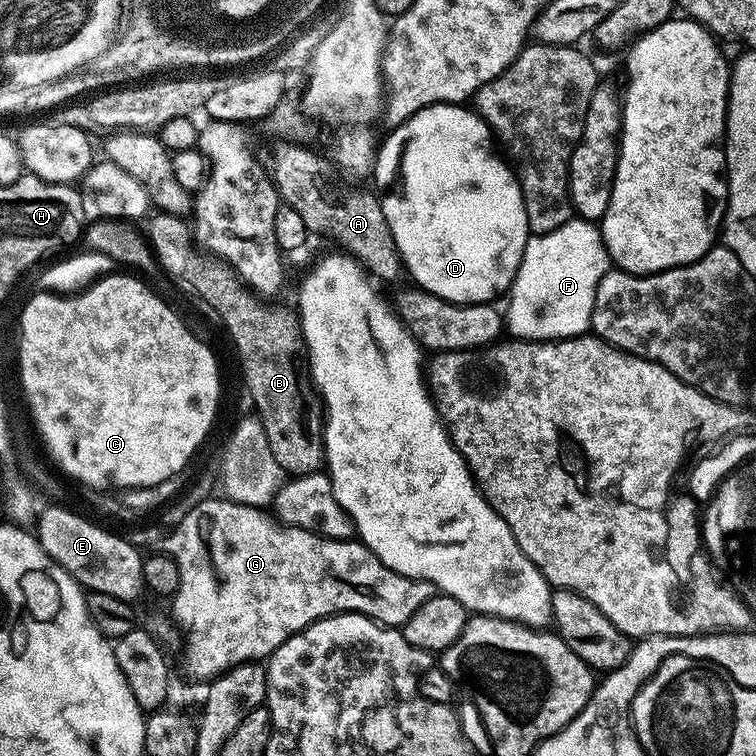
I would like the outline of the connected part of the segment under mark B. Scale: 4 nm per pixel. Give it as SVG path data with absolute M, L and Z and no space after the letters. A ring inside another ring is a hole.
M156 210L143 221L142 232L155 256L155 263L159 271L162 270L172 280L193 288L198 295L204 296L205 305L217 311L216 320L224 323L228 331L231 347L234 349L235 359L240 359L238 372L247 377L249 387L247 395L251 396L255 412L266 430L266 442L270 442L270 451L278 466L289 477L309 476L312 472L321 471L325 463L324 438L322 424L319 419L300 420L304 416L304 395L310 392L310 384L306 379L306 364L302 357L305 355L304 338L300 335L300 321L295 311L287 312L284 308L270 308L261 302L245 285L240 278L223 261L205 254L198 247L193 229L184 216L176 216L172 212Z

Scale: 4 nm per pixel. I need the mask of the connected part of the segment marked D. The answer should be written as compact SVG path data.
M431 104L426 109L418 110L406 122L395 125L376 156L376 184L380 188L388 188L388 193L379 197L382 214L386 214L386 226L390 226L390 234L394 234L394 242L398 246L398 254L407 275L416 279L415 287L451 304L487 304L495 301L495 296L503 297L506 290L511 288L513 275L520 265L521 251L528 245L530 233L526 222L526 210L520 203L520 188L514 182L511 167L506 166L503 159L496 160L495 154L488 152L487 146L484 145L488 136L490 140L488 124L481 120L479 112L464 110L464 104Z

